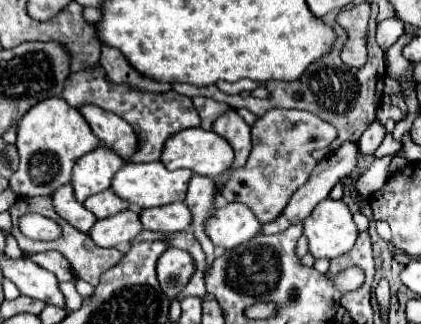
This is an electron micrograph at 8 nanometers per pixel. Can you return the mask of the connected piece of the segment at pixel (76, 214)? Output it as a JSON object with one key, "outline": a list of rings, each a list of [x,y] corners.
{"outline":[[[71,183],[59,187],[53,193],[53,207],[63,219],[67,219],[75,229],[79,229],[83,233],[87,233],[91,229],[91,225],[97,221],[97,217],[89,209],[85,209],[83,203],[79,203],[75,199]]]}

